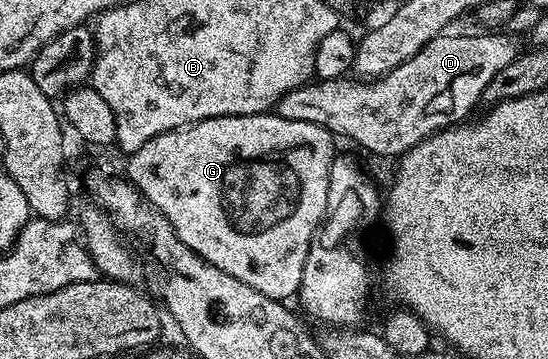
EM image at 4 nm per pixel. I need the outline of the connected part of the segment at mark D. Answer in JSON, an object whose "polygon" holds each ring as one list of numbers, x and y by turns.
{"polygon":[[449,31,431,39,431,43,411,55,411,59,399,63,399,67,379,78,356,79,357,81,349,81,345,77,336,77,334,81,317,79,295,87,279,98,275,112,283,119,322,125,338,138,346,137,347,140,362,145,367,151,366,154,390,159,400,158,411,147,428,139,432,133,464,122,472,114,469,112,479,105,487,83,491,83,491,79,495,79,495,75,503,71,507,63,515,60,523,49,523,45,515,38,508,37,505,31,481,31,478,37,460,37,453,32]]}

